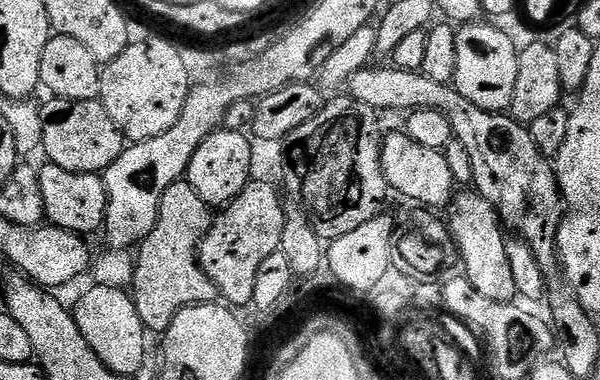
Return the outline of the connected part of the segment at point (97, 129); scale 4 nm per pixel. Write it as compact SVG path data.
M50 98L47 101L47 104L41 105L42 121L44 122L42 152L49 163L61 166L63 170L102 174L112 166L112 162L116 162L116 158L120 158L124 147L124 137L122 131L116 126L116 122L112 122L108 110L104 110L101 99L59 100Z

